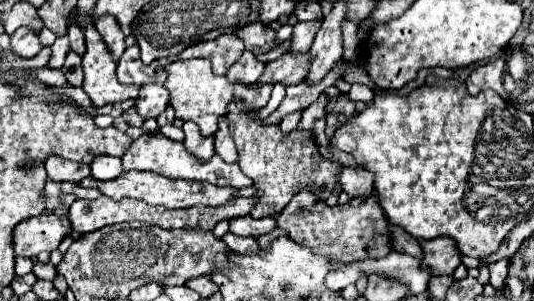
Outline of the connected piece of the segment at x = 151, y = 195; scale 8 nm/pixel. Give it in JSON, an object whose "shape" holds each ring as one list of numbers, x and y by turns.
{"shape":[[126,172,120,178,110,180,110,182,100,182,100,180,94,180,92,176,88,176,80,182,80,186,98,188,104,196,110,196,114,200,116,198,118,200,120,198,138,198,148,204,156,204,156,206,160,204,166,208,190,208,196,204,222,206,222,204,234,200,234,194,238,192,236,188,218,188,208,182,196,182,196,180,172,180,172,178,164,178,162,174,152,174,152,172]]}

